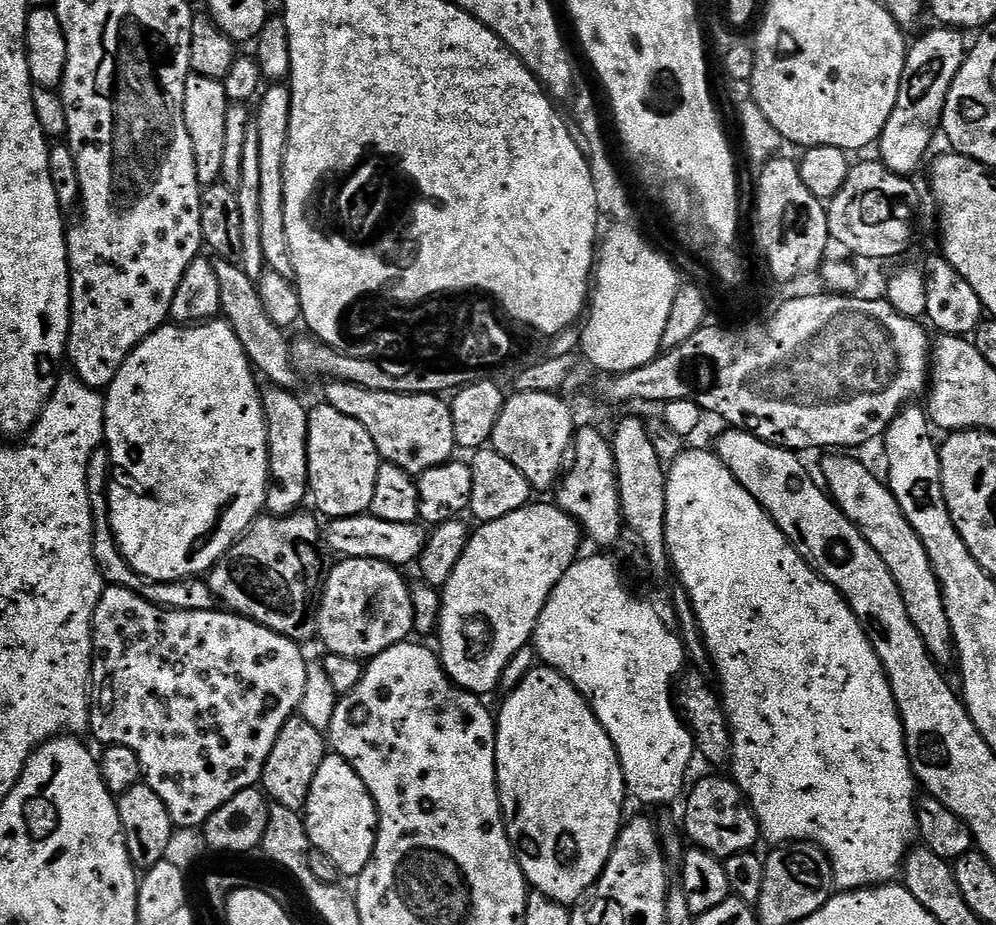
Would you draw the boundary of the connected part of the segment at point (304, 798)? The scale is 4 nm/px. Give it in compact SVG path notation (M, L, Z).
M300 714L291 716L286 726L282 726L278 742L274 742L274 750L270 750L270 758L266 758L262 788L268 800L295 812L303 810L308 805L314 774L318 774L318 766L322 766L324 757L329 755L329 752L323 731L315 729Z

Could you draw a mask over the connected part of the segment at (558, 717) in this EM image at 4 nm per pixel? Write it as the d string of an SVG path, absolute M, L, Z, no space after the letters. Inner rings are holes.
M535 666L529 670L521 680L521 684L516 689L509 691L504 697L504 705L498 708L498 719L496 721L496 785L500 788L501 805L510 817L507 821L508 835L512 838L512 843L523 855L519 857L520 869L524 871L529 885L535 891L546 894L550 898L557 900L559 904L569 906L583 901L585 897L595 888L596 883L604 874L604 867L610 858L610 854L616 848L616 839L620 837L620 829L625 823L624 800L626 801L626 789L624 786L624 771L620 765L620 756L616 752L614 742L610 734L598 722L594 710L588 704L588 699L574 687L562 674L558 674L547 666Z

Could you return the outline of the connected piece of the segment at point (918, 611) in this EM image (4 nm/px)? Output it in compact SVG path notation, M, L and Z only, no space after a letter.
M828 454L824 461L820 464L819 475L824 475L823 483L826 485L827 491L830 493L836 505L846 514L846 518L852 521L859 528L860 532L866 538L866 542L870 542L870 546L874 546L874 550L882 558L882 562L886 562L886 566L890 570L890 574L894 578L894 582L900 587L902 598L906 602L906 610L910 614L910 618L914 622L914 626L918 630L918 634L922 634L922 642L926 642L928 653L938 662L953 659L954 643L953 632L951 628L950 618L947 617L946 606L944 605L943 590L941 588L936 572L932 568L931 559L928 556L926 546L923 545L922 538L918 536L910 522L903 513L902 506L896 501L895 495L892 493L889 485L883 479L880 480L863 464L860 460L855 460L852 454Z

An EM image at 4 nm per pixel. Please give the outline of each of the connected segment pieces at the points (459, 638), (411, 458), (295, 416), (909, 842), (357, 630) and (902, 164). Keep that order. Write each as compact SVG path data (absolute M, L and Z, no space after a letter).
M529 502L523 508L516 509L512 513L506 514L505 517L496 518L493 521L486 521L479 525L480 529L473 531L468 537L468 545L458 558L458 566L454 566L454 574L450 574L447 584L442 589L442 603L440 605L438 637L440 636L440 648L438 655L440 662L444 666L444 672L452 679L452 683L458 688L464 688L467 692L473 692L475 696L487 697L487 692L497 691L500 688L500 679L503 671L506 670L507 664L514 658L518 650L530 644L530 641L536 635L536 623L558 582L570 570L570 566L576 563L580 552L580 540L582 541L582 528L570 514L563 512L555 503L536 504Z
M336 380L325 390L323 399L334 410L342 410L354 418L374 438L374 446L380 451L381 461L402 466L402 470L419 474L434 466L447 464L457 455L454 438L454 418L447 399L439 395L411 396L410 394L386 394L378 390L366 390L357 384Z
M268 386L263 389L264 417L268 423L268 502L266 512L269 516L291 516L305 507L304 499L310 496L308 479L310 466L308 465L308 414L309 409L304 408L302 401L296 397L295 391Z
M689 447L666 472L666 542L668 559L674 572L680 575L679 583L690 594L696 617L700 622L700 633L708 647L711 661L720 671L720 682L724 686L722 703L728 715L728 727L732 730L731 779L752 805L752 813L760 823L765 841L773 840L776 846L789 842L816 844L832 861L834 884L840 890L874 888L891 884L901 875L902 865L918 840L918 781L912 771L913 759L908 754L908 739L904 736L904 723L892 693L888 676L872 645L871 635L860 619L852 613L852 607L840 595L834 585L828 583L772 521L768 512L734 478L734 474L720 461L715 451L703 452Z
M350 557L341 559L338 563L341 564L336 564L333 568L331 565L327 573L319 602L318 636L321 641L324 639L325 649L336 656L367 662L382 654L382 650L405 643L413 635L415 626L412 590L409 581L404 581L405 573L386 561L370 558Z
M936 26L933 29L933 32L911 41L898 102L878 141L879 159L899 176L911 177L912 172L919 170L920 163L929 159L928 151L932 148L932 139L936 132L938 136L942 128L944 107L950 88L964 65L965 33L947 26Z

